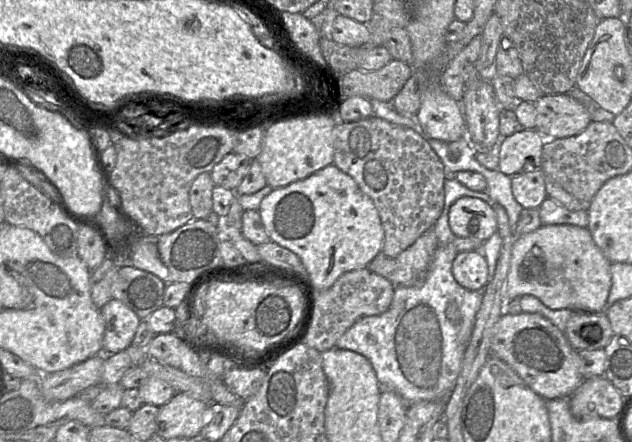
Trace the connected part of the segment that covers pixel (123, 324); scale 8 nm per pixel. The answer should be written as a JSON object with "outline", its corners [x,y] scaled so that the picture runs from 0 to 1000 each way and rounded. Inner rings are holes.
{"outline":[[[179,674],[158,699],[158,710],[165,724],[163,792],[184,801],[201,790],[223,722],[191,681]]]}

